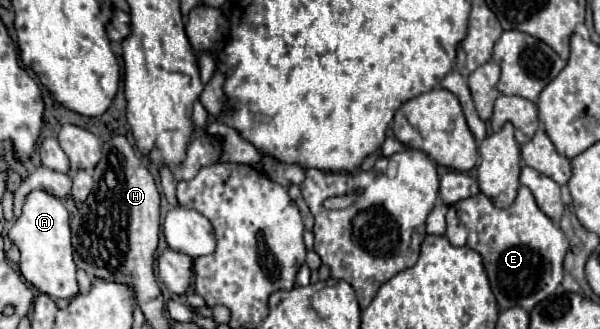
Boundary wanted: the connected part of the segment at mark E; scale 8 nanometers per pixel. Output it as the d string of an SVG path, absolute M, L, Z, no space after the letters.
M528 187L518 189L516 201L508 209L498 209L492 201L478 193L448 207L446 239L452 245L462 245L478 251L496 297L498 307L522 307L532 311L536 303L554 295L562 283L562 261L568 251L568 239L558 225L554 225L536 205Z

